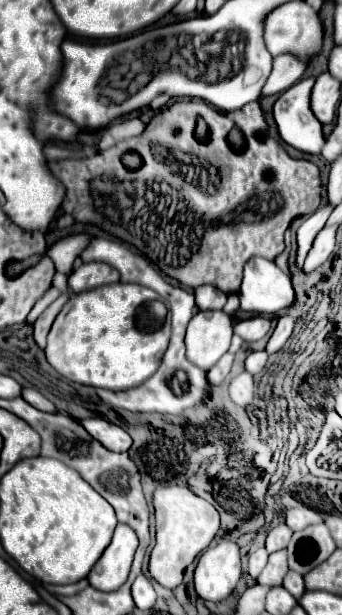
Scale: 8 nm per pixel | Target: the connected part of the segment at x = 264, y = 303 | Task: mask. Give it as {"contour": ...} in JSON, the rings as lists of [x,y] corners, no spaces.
{"contour":[[[254,256],[244,266],[244,280],[238,296],[244,312],[278,314],[292,306],[294,288],[290,276],[274,262]]]}

